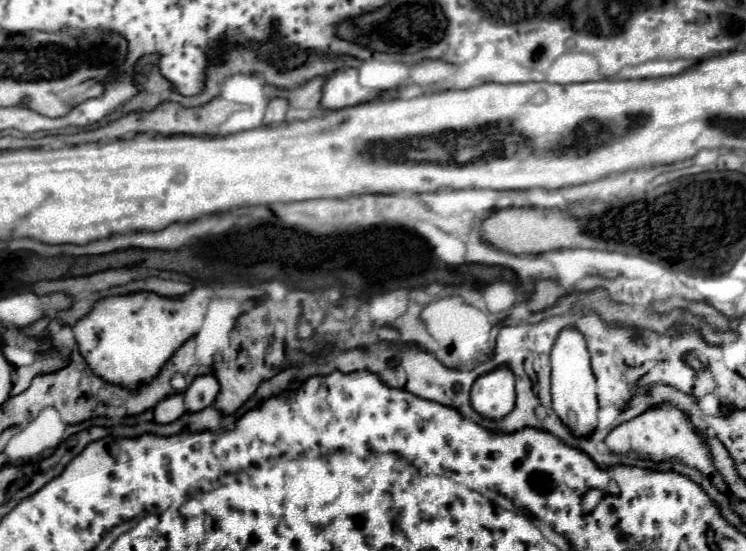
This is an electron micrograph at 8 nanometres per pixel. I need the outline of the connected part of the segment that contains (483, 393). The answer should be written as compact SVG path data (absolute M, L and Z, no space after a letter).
M500 365L478 377L470 389L470 403L488 419L508 415L514 407L514 373L506 365Z

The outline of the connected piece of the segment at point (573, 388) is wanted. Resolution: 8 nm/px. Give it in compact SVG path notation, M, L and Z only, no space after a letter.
M564 327L550 353L552 363L552 407L556 415L572 429L574 435L590 435L596 429L598 403L596 403L596 377L592 373L590 351L584 335L576 327Z

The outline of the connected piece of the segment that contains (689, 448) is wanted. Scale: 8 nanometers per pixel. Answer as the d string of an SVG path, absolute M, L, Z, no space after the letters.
M660 403L660 405L654 405L650 409L646 409L642 415L626 421L626 423L620 423L618 427L614 427L608 437L606 437L606 447L614 453L636 453L638 457L640 455L648 455L650 459L654 461L662 461L662 459L680 459L682 463L690 465L690 467L696 467L700 469L704 475L708 475L712 479L712 483L724 493L728 491L728 485L722 477L722 473L714 467L712 463L712 457L710 457L710 447L706 443L706 437L702 437L696 427L692 425L690 417L678 409L676 405L672 403Z

